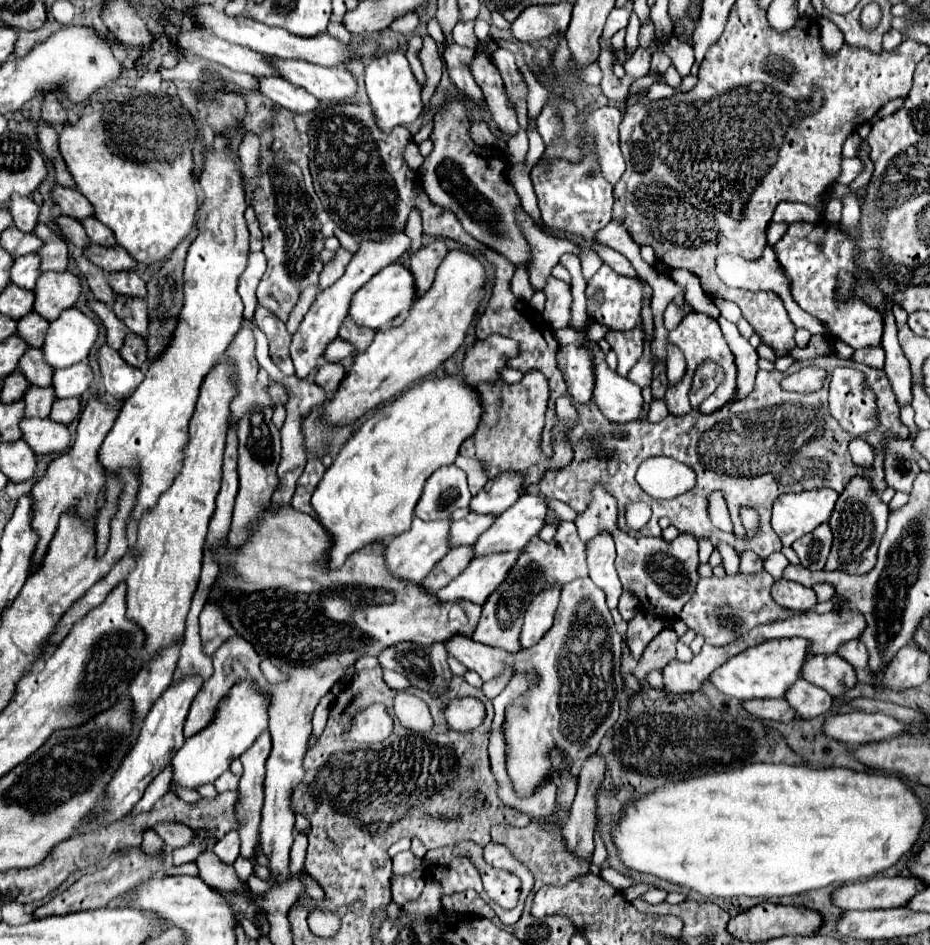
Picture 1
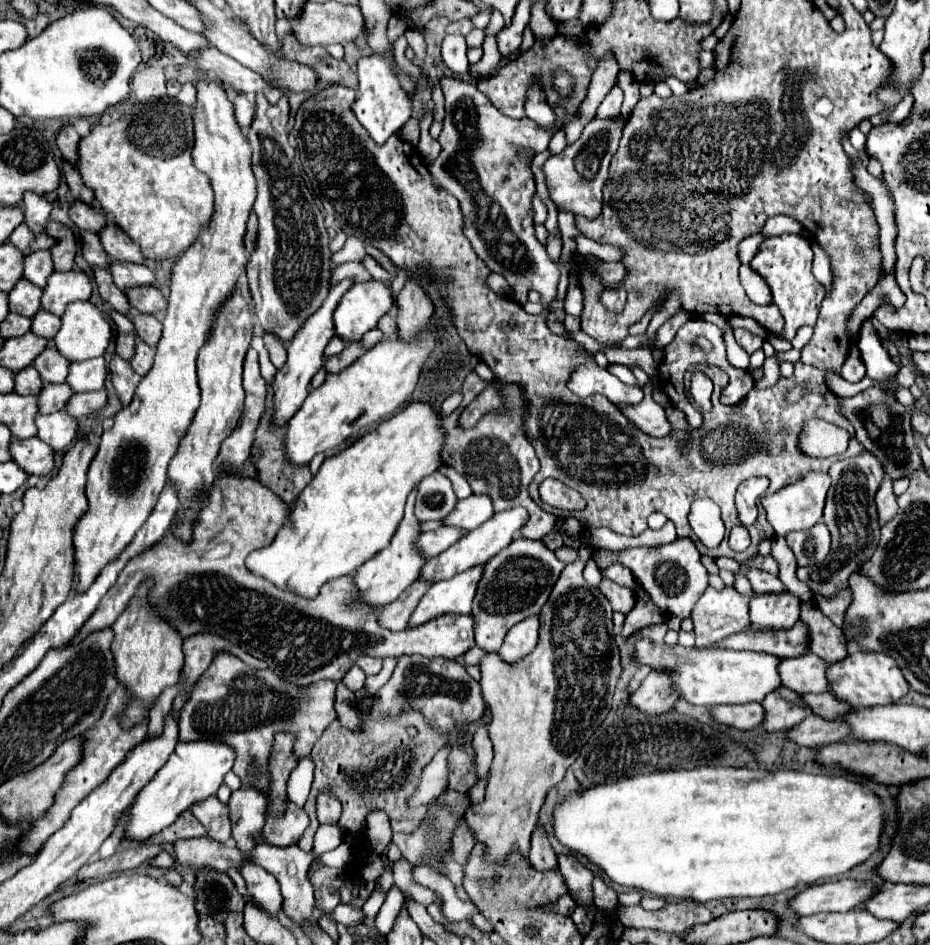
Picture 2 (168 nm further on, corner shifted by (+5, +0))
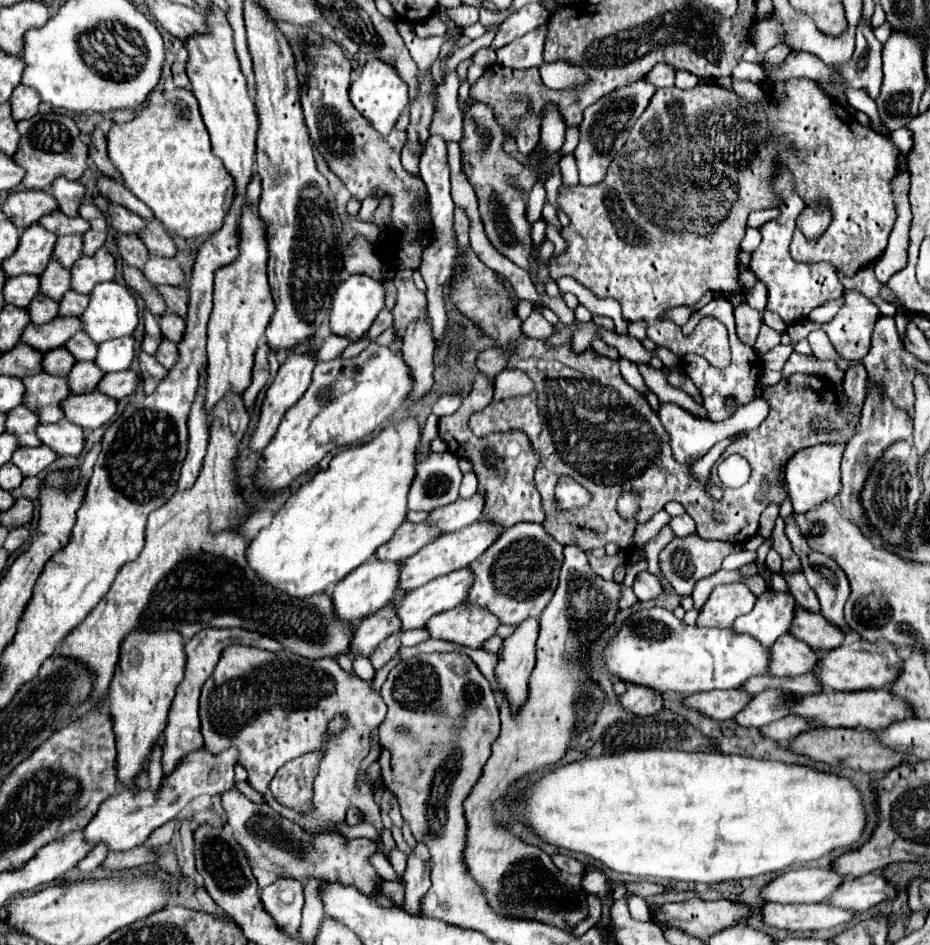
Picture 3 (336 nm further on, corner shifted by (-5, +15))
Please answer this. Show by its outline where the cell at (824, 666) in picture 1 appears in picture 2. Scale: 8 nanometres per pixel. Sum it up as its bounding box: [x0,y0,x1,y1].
[778,653,830,695]

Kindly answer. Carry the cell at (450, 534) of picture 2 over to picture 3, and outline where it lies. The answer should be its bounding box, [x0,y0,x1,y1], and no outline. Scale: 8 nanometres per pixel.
[376,522,440,560]

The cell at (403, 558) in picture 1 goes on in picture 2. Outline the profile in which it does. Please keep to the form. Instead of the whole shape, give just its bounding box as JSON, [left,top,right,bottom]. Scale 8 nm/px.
[354,488,426,609]

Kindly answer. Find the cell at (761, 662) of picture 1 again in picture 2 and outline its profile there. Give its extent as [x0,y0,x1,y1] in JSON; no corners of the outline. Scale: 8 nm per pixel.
[636,641,782,707]

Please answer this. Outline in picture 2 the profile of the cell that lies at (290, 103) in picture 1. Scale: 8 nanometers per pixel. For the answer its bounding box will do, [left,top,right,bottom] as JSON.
[192,47,288,105]

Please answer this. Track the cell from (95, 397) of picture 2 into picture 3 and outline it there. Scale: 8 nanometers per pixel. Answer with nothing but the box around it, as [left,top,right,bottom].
[98,370,140,400]

